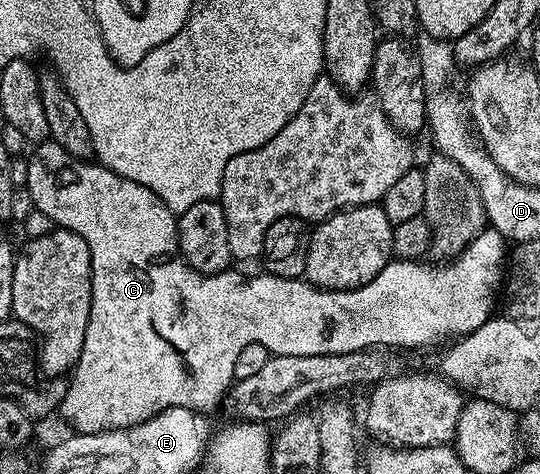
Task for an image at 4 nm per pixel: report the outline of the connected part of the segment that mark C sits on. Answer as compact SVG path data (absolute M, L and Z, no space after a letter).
M45 141L35 148L27 156L28 173L26 186L32 198L33 208L46 217L57 228L73 231L82 236L92 254L92 300L90 301L90 321L86 325L86 341L82 341L82 353L78 357L76 366L68 379L66 397L62 401L59 414L69 423L71 430L79 434L102 433L103 431L117 431L120 427L133 427L150 417L154 417L159 411L165 411L171 407L189 407L197 413L211 412L211 407L221 406L222 400L231 389L236 374L234 365L238 361L238 353L246 349L246 345L258 343L263 347L275 348L276 338L280 335L280 326L283 325L283 315L296 315L296 331L302 338L312 339L320 349L343 349L344 351L366 351L369 349L389 349L388 347L428 347L431 343L440 343L443 339L451 340L453 337L463 337L474 333L483 323L493 318L492 311L498 307L498 296L502 291L502 284L506 279L506 264L510 258L510 243L502 237L502 233L485 229L470 241L461 255L455 256L451 261L437 262L437 267L431 267L428 261L414 259L397 259L389 261L380 272L366 285L351 287L345 291L323 291L309 283L307 278L287 279L286 277L274 277L267 273L260 275L239 275L236 269L226 270L217 275L204 275L201 271L195 271L190 264L185 263L180 254L180 238L176 232L177 216L160 200L153 191L114 173L109 167L96 161L85 161L66 153L62 145Z

